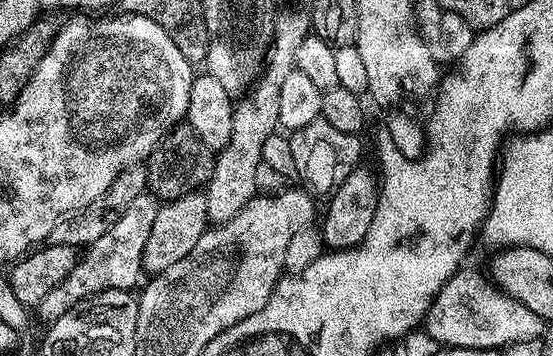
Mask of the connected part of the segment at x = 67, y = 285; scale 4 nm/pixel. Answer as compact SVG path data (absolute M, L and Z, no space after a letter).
M149 195L136 196L127 206L127 210L123 210L119 222L115 222L107 230L107 234L103 234L103 238L99 238L84 249L75 270L71 270L71 274L67 274L67 278L63 278L63 282L59 282L55 290L47 290L47 294L43 294L43 298L35 306L35 316L37 312L39 319L45 320L44 322L52 322L63 318L67 310L71 310L79 302L95 294L112 288L133 290L142 283L143 246L151 234L151 226L155 222L155 214L159 207L159 200Z

